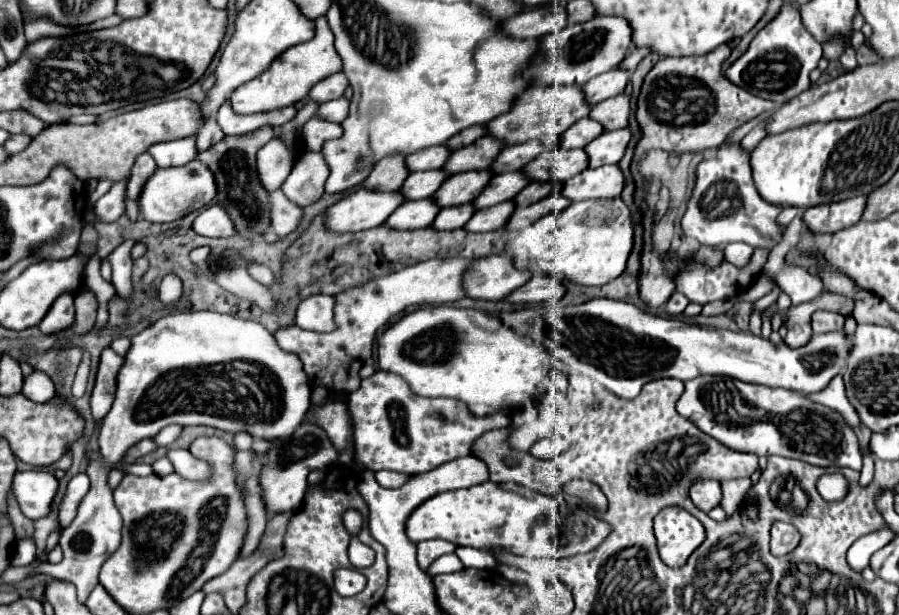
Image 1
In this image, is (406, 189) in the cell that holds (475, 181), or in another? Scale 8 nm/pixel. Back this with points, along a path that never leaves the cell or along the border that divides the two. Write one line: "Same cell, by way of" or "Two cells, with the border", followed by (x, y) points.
Two cells, with the border (433, 197), (433, 194), (437, 192), (437, 190), (441, 187), (441, 184), (448, 178), (448, 176)

